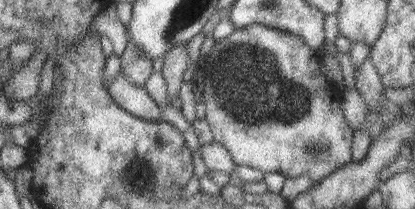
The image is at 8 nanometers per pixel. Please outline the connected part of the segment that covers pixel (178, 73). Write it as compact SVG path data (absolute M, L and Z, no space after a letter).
M186 43L184 45L174 45L164 54L161 74L166 85L166 105L171 105L170 101L177 97L178 87L182 81L182 73L189 63L188 53L186 53Z

